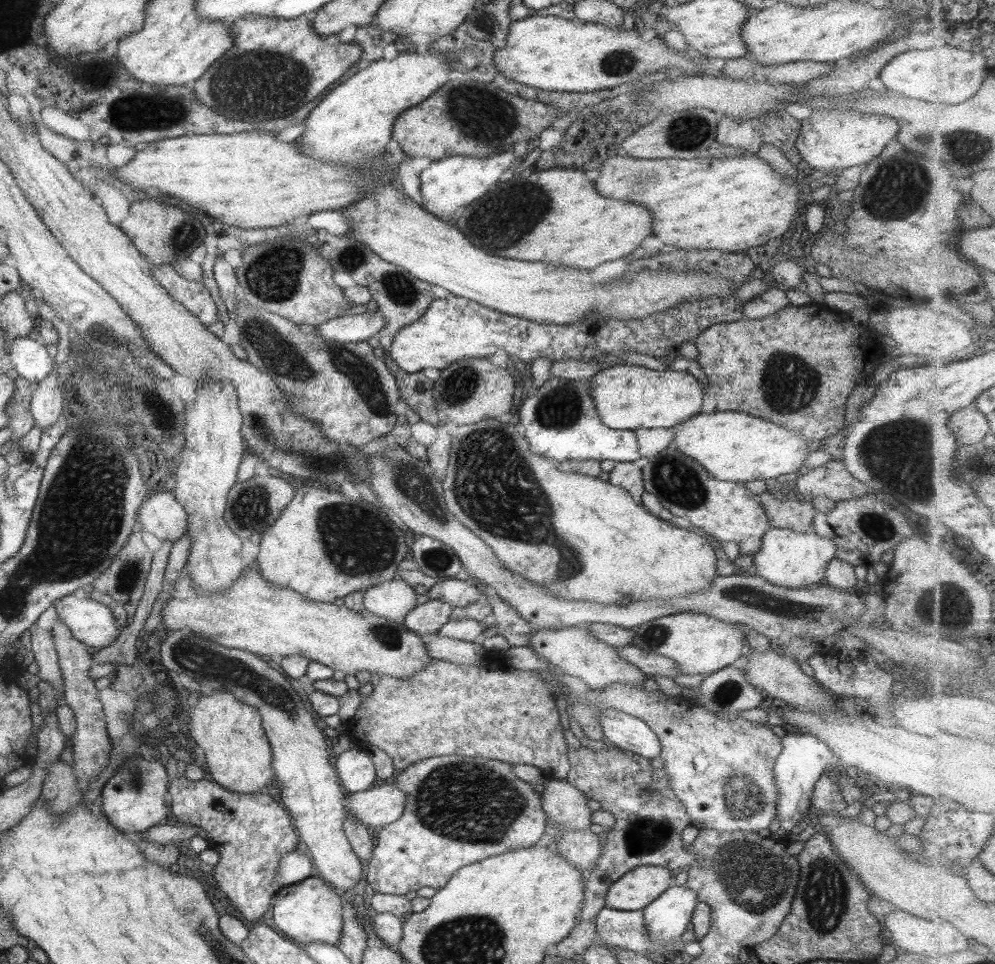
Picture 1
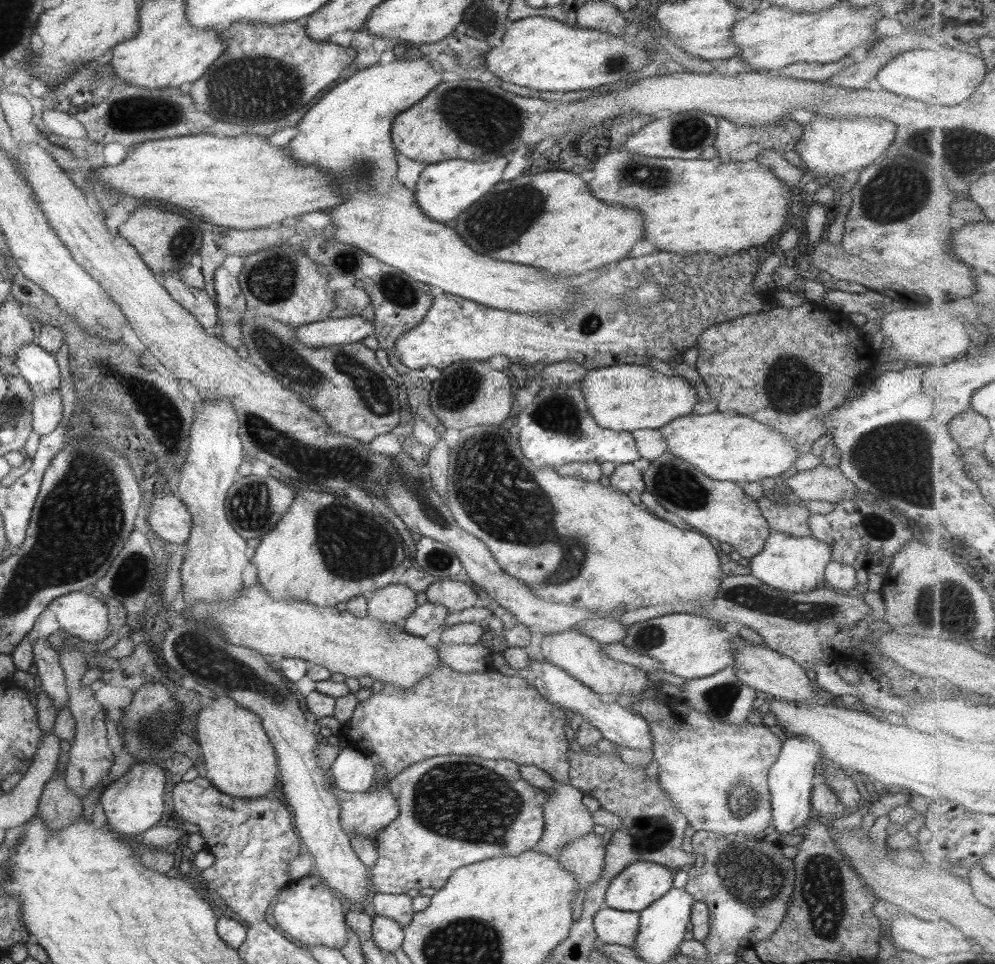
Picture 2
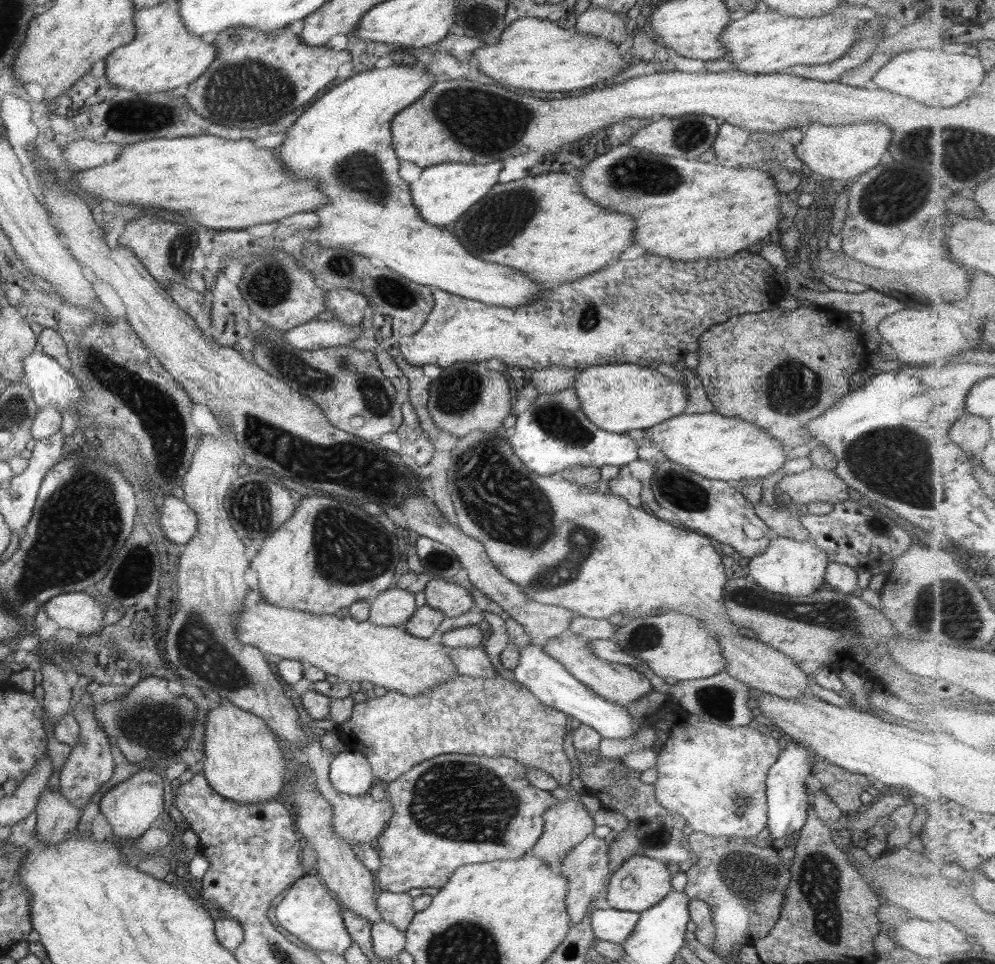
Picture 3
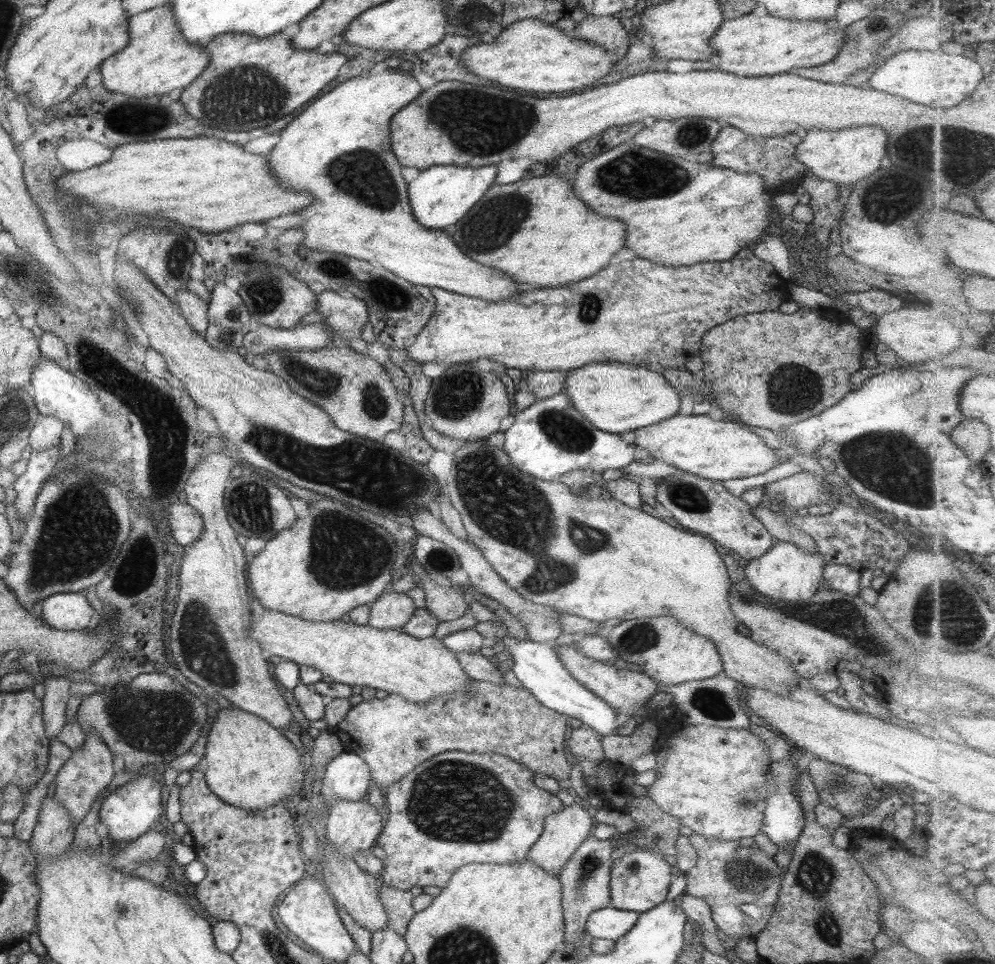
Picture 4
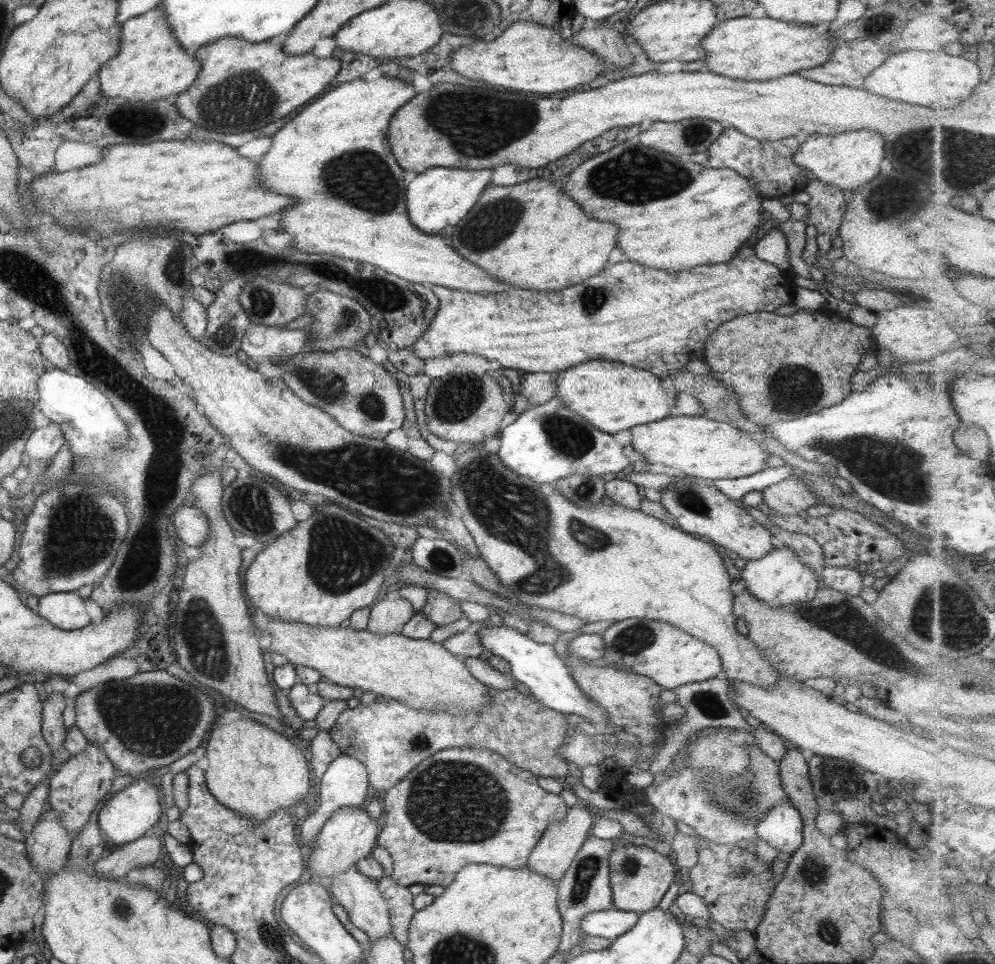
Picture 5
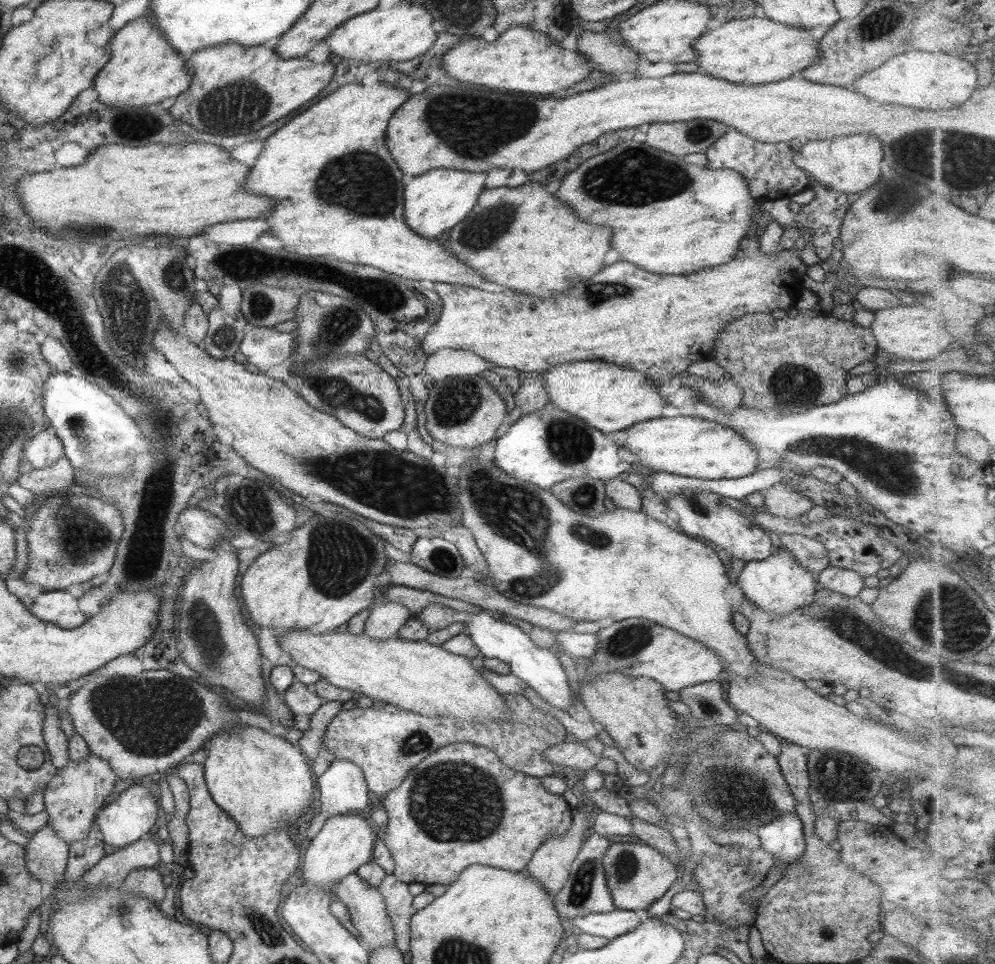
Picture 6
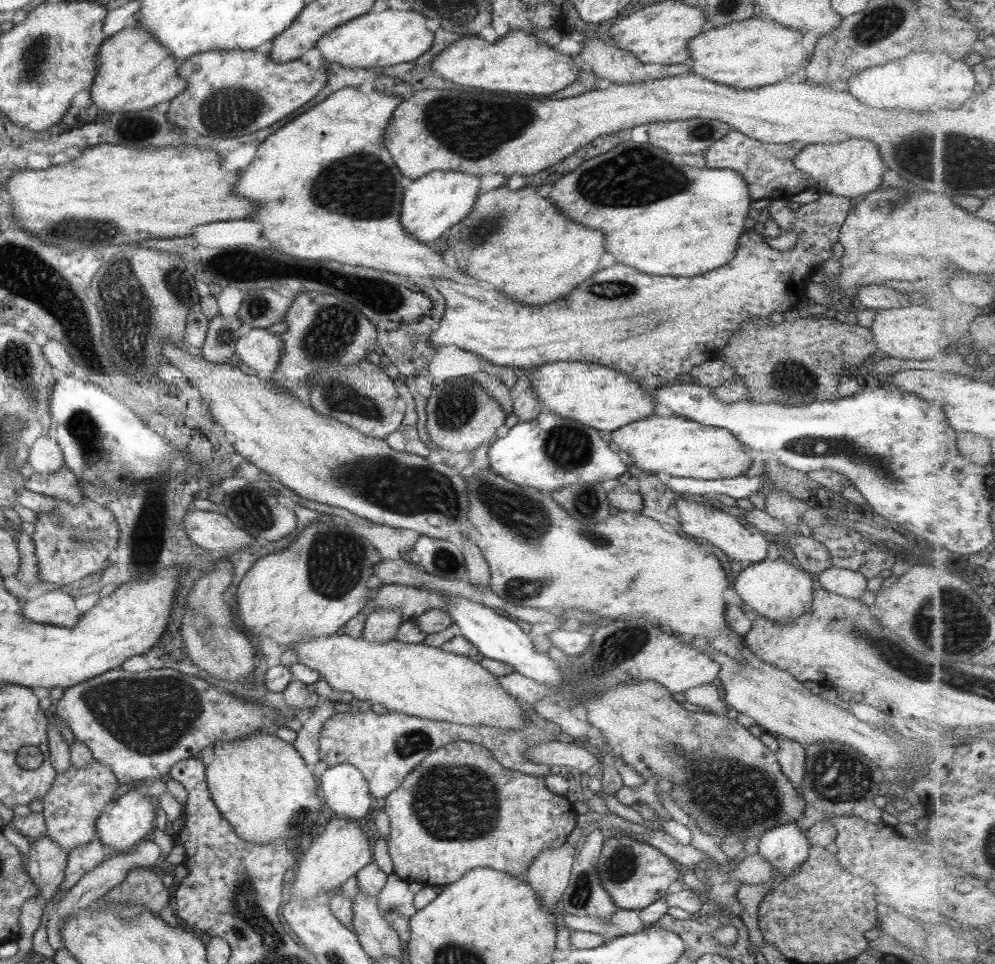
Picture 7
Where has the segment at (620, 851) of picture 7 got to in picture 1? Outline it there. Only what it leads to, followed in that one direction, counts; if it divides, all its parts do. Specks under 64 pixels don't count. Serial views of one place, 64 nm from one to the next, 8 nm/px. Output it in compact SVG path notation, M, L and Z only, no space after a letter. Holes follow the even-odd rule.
M643 865L627 870L607 889L605 907L627 912L645 908L655 897L665 892L671 884L669 869Z

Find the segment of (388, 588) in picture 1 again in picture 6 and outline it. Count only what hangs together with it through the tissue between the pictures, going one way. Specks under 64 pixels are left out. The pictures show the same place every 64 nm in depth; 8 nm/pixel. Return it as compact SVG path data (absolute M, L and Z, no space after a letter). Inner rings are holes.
M383 600L378 606L370 608L363 633L377 639L397 637L398 630L408 618L407 609L403 605Z

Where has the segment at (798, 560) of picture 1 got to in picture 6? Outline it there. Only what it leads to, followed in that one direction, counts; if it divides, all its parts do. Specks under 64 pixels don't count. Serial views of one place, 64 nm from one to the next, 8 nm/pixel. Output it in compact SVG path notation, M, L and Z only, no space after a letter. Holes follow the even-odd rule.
M782 549L765 560L746 562L736 575L735 583L739 586L742 596L750 600L759 610L771 612L773 615L787 616L796 608L811 604L818 589L811 573L800 567L791 555Z

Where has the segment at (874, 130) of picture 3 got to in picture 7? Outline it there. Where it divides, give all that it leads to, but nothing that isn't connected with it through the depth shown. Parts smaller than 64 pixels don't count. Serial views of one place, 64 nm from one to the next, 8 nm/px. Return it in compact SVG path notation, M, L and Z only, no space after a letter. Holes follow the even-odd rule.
M852 138L833 144L809 144L792 158L792 163L797 170L809 177L811 185L814 185L818 192L848 199L863 197L878 189L885 170L875 148L877 146L866 138Z

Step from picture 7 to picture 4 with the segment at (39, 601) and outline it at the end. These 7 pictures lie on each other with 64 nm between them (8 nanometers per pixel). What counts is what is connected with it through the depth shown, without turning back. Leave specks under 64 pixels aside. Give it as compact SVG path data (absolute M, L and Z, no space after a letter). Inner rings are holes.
M79 592L52 594L40 603L42 619L54 629L80 631L91 622L93 609Z

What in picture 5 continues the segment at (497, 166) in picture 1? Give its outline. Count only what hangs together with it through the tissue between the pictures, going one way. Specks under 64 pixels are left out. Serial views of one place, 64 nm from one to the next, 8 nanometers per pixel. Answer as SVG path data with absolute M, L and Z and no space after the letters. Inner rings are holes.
M433 167L416 174L404 186L407 218L425 234L437 234L445 226L455 226L473 208L481 191L488 186L491 171Z

